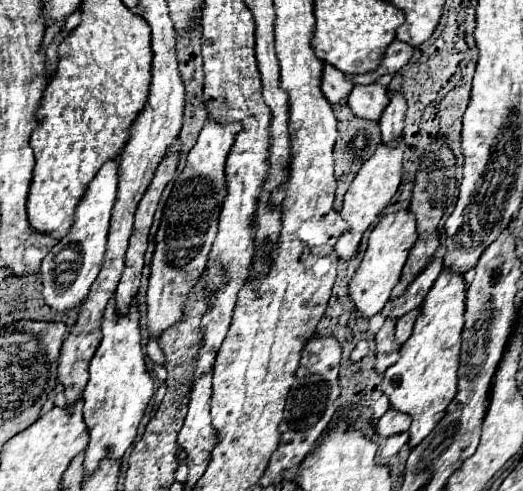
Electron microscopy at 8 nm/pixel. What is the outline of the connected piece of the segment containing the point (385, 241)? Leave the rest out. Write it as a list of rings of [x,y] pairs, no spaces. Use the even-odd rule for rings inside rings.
[[[405,210],[393,212],[389,216],[385,216],[369,234],[367,240],[367,250],[363,254],[363,260],[359,264],[359,268],[355,270],[351,282],[349,282],[349,298],[355,304],[355,310],[361,318],[373,318],[375,314],[379,314],[385,306],[385,302],[391,296],[393,286],[399,282],[401,276],[401,268],[407,260],[407,254],[411,250],[411,246],[417,240],[417,230],[415,230],[415,216],[411,216]]]

